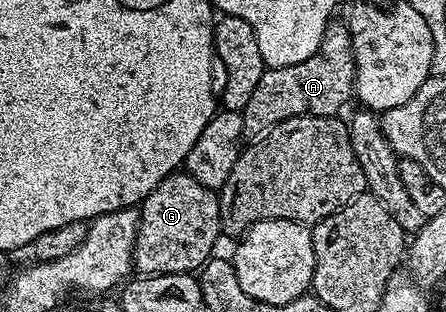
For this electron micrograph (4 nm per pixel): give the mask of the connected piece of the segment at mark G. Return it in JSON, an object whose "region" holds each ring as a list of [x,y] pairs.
{"region":[[[185,171],[169,173],[140,206],[134,269],[142,275],[193,274],[210,260],[215,252],[214,244],[222,236],[218,193],[201,185]]]}

